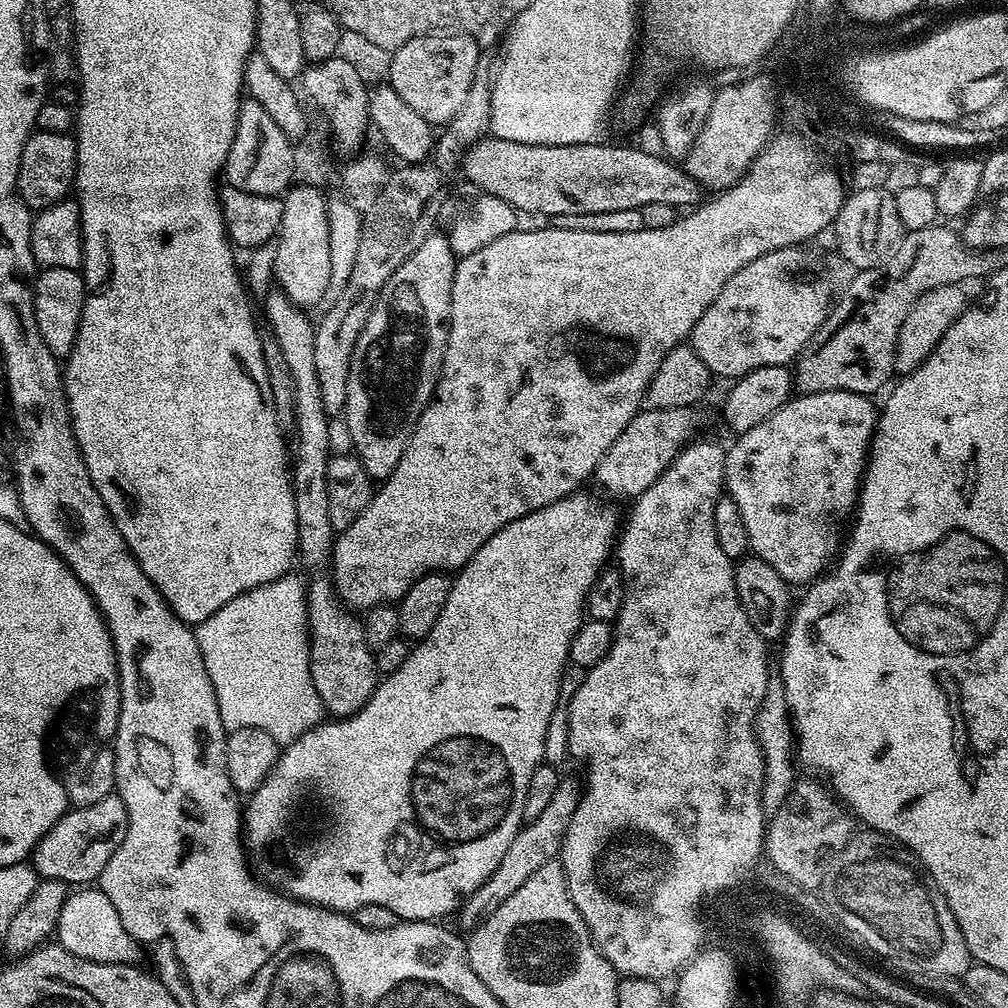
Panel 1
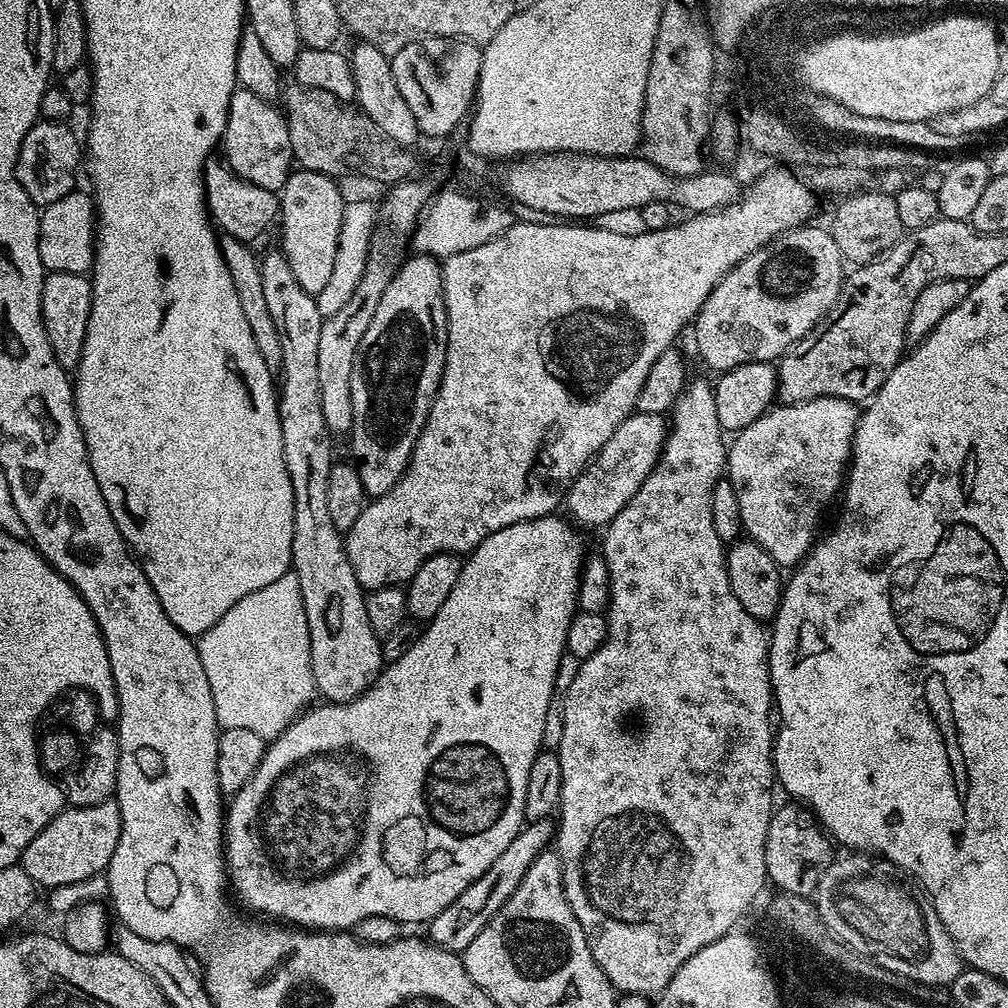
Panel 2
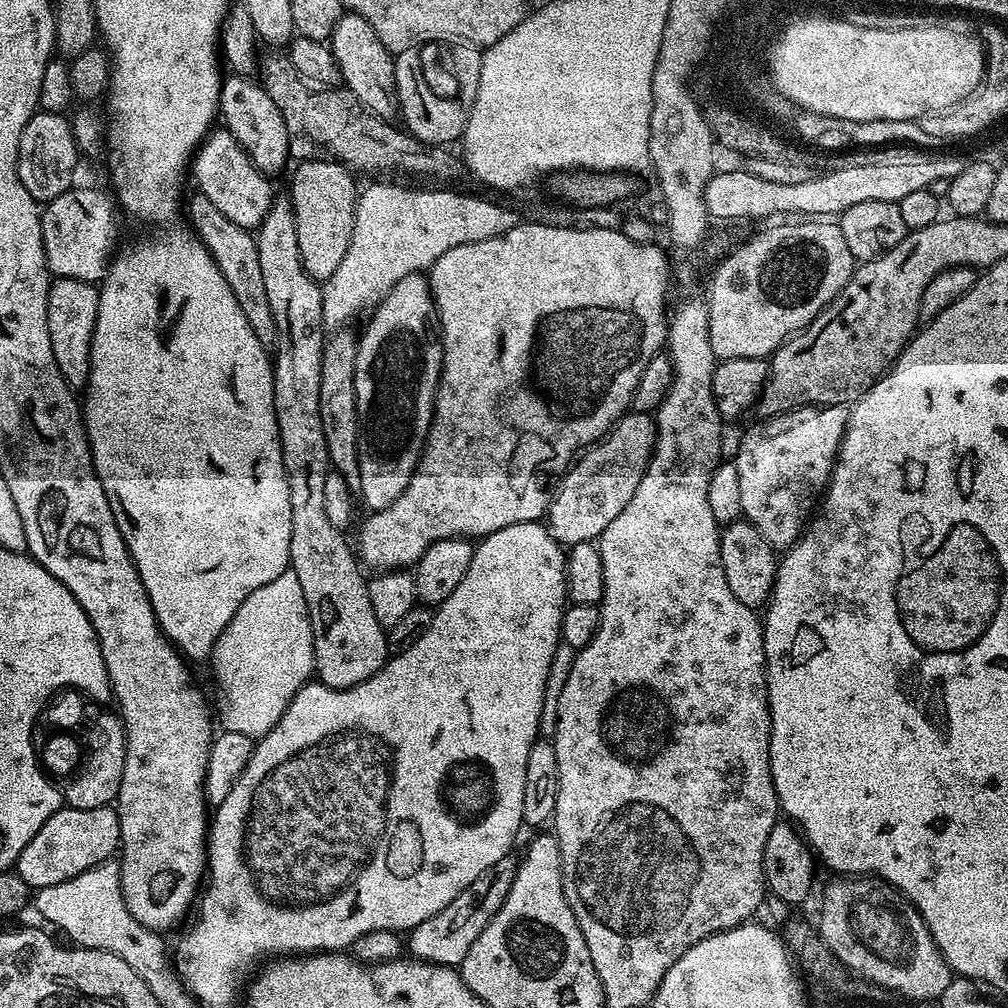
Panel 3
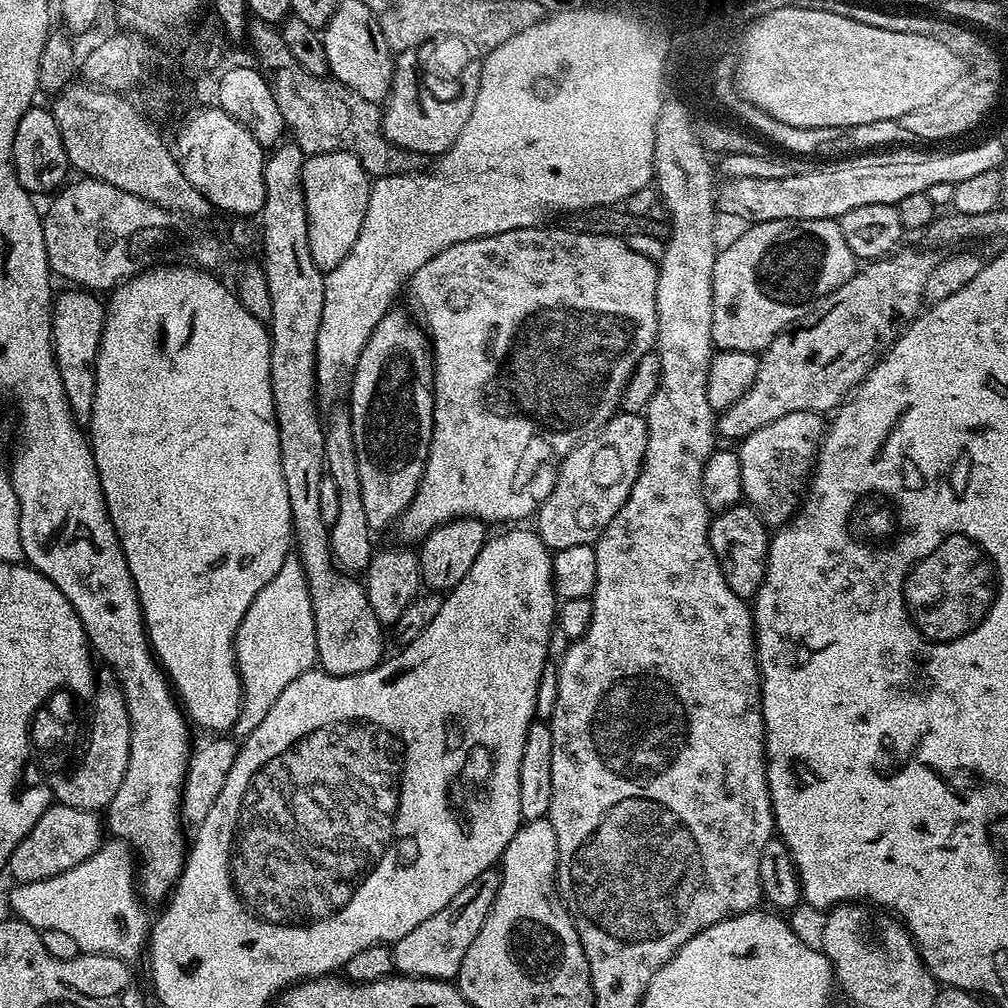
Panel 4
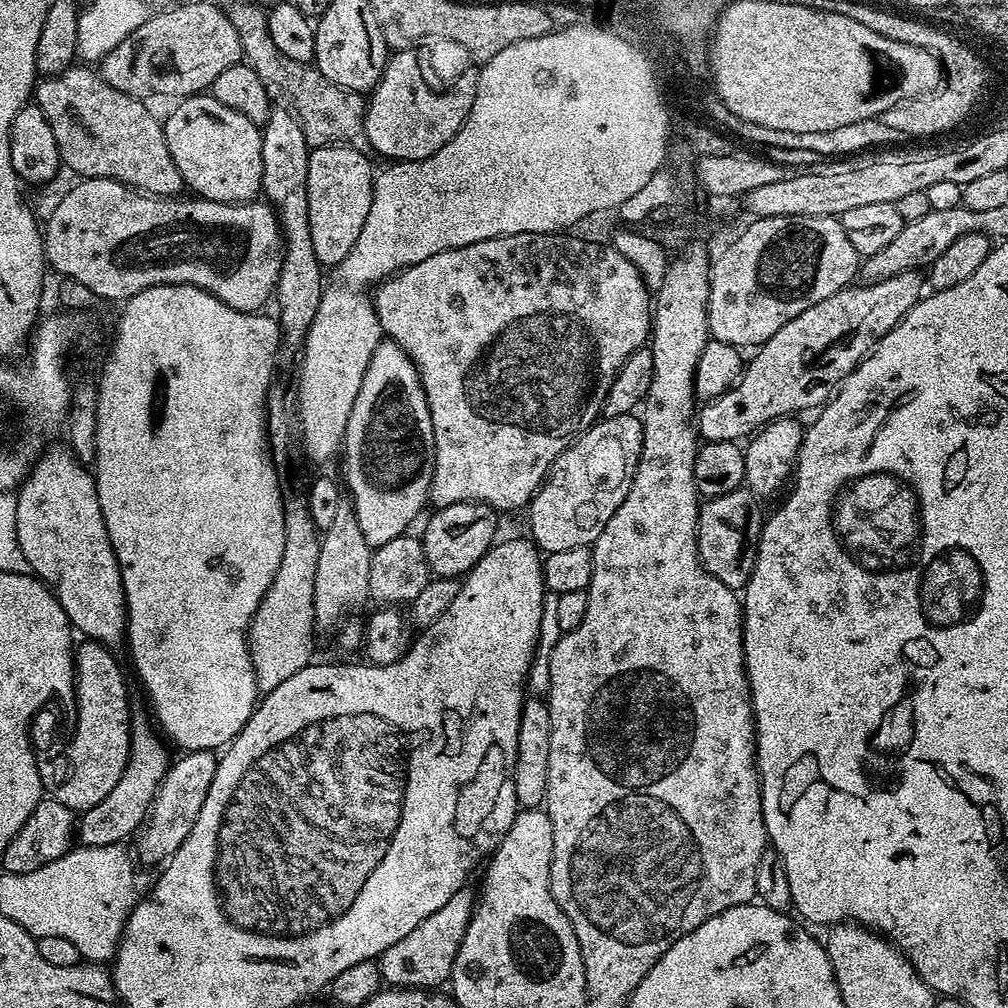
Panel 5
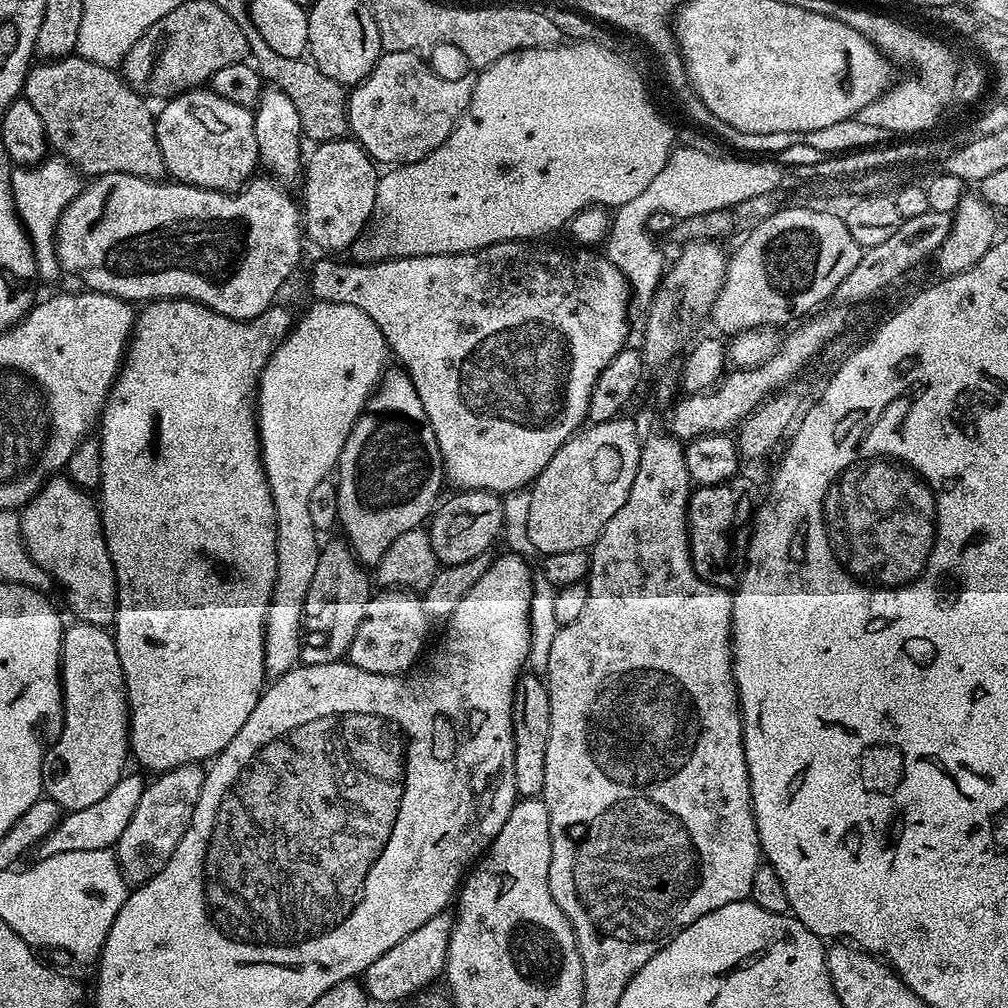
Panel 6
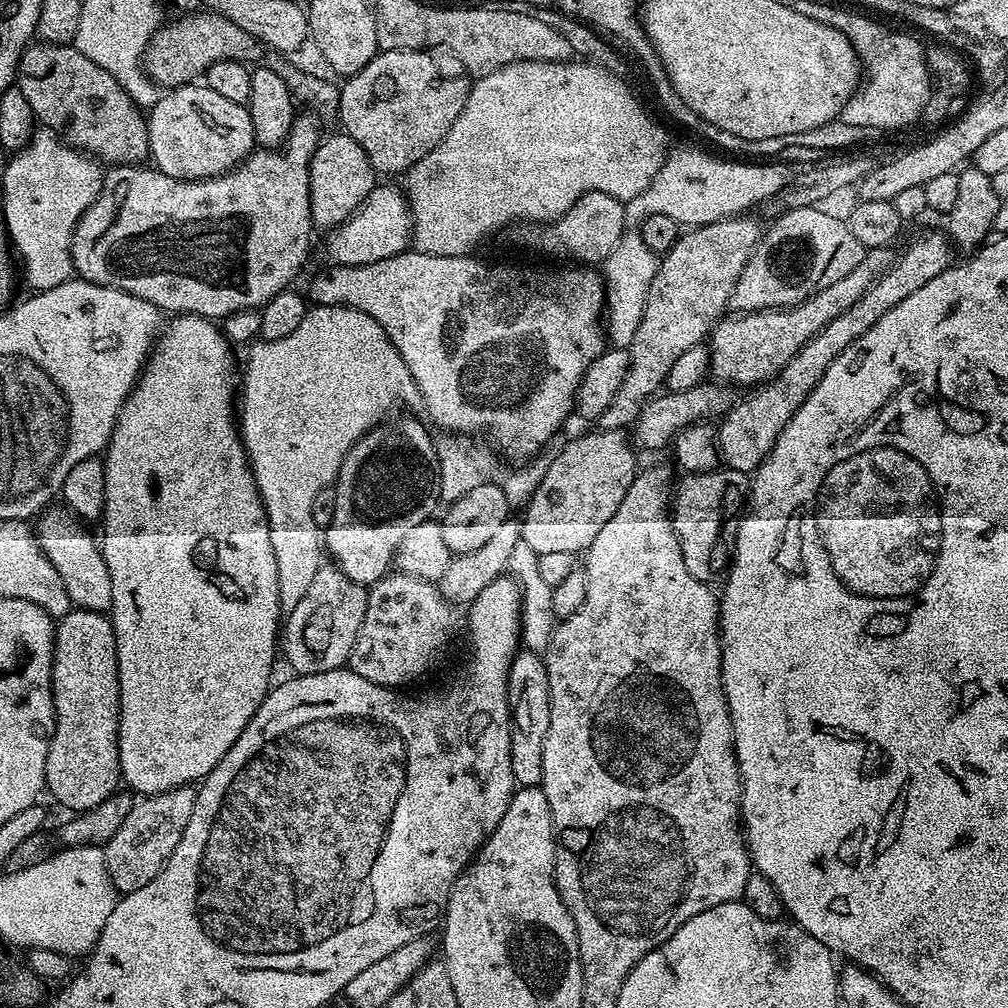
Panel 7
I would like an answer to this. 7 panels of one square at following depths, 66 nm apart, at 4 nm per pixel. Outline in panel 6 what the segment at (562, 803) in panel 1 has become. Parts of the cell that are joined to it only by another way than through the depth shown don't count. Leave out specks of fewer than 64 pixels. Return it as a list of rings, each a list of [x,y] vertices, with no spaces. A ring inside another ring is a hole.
[[[445,910],[438,913],[430,922],[418,926],[418,930],[406,934],[402,942],[390,946],[382,958],[362,973],[362,983],[368,992],[369,1001],[380,1004],[396,1004],[399,1000],[415,997],[425,991],[436,979],[445,975],[448,967],[448,947],[454,916],[451,911]]]

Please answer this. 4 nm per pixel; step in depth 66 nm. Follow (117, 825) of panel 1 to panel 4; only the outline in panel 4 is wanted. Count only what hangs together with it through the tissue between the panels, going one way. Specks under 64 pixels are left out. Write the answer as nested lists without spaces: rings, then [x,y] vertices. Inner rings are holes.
[[[53,802],[42,818],[34,822],[34,830],[30,830],[30,834],[26,834],[26,838],[14,846],[6,871],[13,876],[17,885],[50,879],[90,858],[105,840],[106,824],[97,813],[74,810],[74,806]]]

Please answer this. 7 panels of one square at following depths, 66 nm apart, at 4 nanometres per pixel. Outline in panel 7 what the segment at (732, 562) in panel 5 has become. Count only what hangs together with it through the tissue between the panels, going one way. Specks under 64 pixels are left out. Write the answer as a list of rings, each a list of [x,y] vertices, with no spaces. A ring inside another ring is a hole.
[[[721,466],[713,472],[690,472],[681,477],[675,481],[670,505],[674,534],[682,548],[682,562],[686,562],[686,570],[690,570],[698,582],[712,586],[730,567],[738,517],[750,496],[750,476],[749,473]]]

